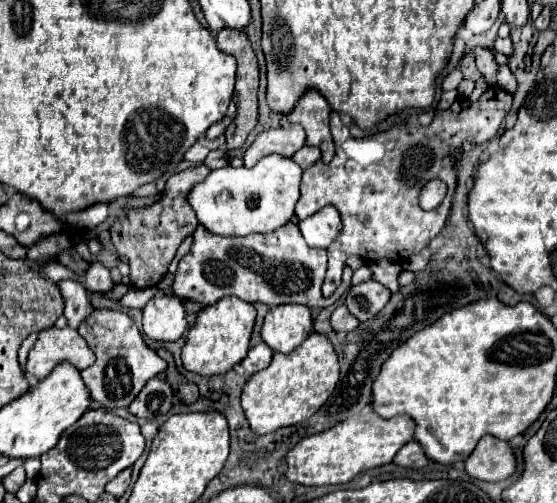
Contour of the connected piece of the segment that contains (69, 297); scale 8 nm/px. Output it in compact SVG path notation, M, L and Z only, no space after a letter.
M59 280L57 288L61 290L61 296L65 300L65 317L68 325L78 329L79 325L95 310L87 296L87 290L83 288L83 284L75 280Z

